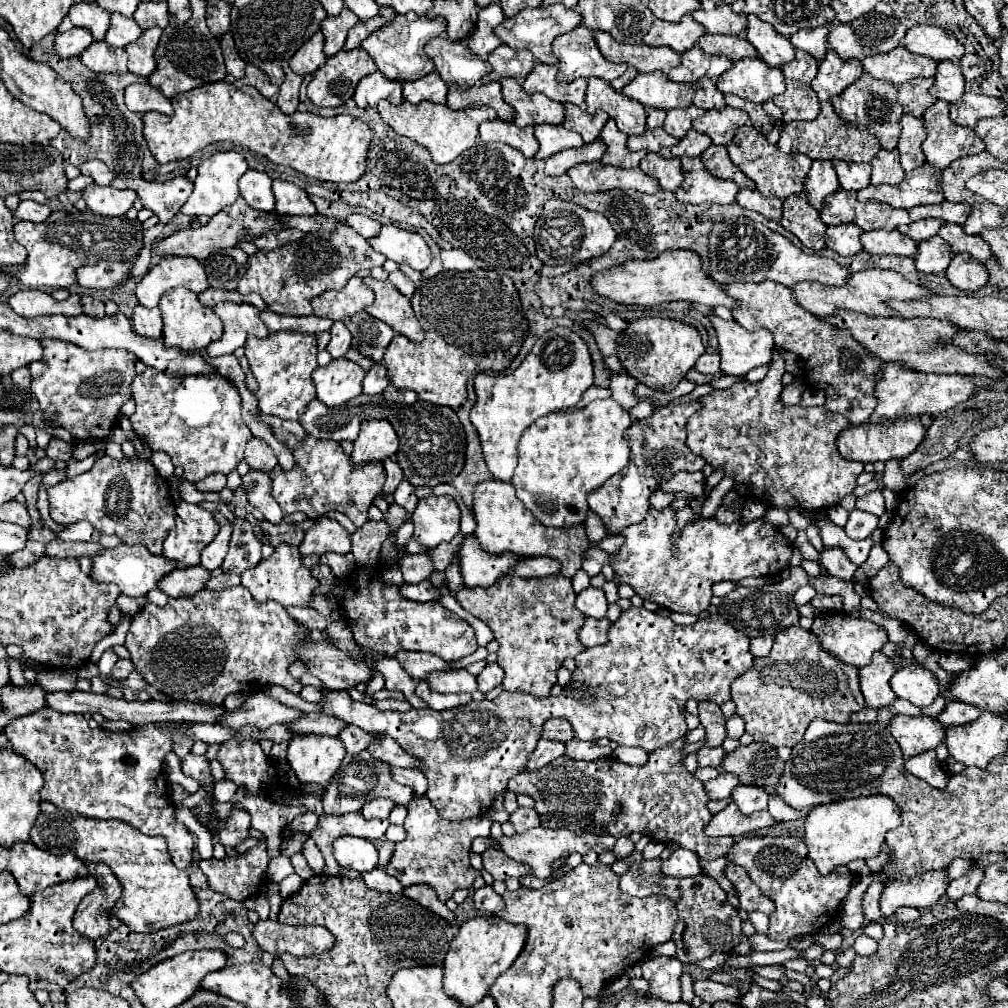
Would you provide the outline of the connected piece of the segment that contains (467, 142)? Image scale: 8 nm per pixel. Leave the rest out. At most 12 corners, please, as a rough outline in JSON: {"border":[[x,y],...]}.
{"border":[[378,103],[386,125],[450,163],[496,119],[488,107]]}

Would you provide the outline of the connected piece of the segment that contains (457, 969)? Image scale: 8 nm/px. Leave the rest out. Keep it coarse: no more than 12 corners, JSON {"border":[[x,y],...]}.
{"border":[[464,921],[444,991],[472,1007],[526,945],[526,925]]}

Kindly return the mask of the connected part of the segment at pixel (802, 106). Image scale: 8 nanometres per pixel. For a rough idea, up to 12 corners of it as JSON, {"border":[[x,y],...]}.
{"border":[[796,49],[782,65],[786,91],[774,97],[782,121],[812,121],[820,103],[810,87],[818,61]]}

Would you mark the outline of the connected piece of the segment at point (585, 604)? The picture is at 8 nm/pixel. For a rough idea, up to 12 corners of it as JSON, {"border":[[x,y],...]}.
{"border":[[588,587],[576,597],[576,607],[594,619],[606,617],[606,595]]}

